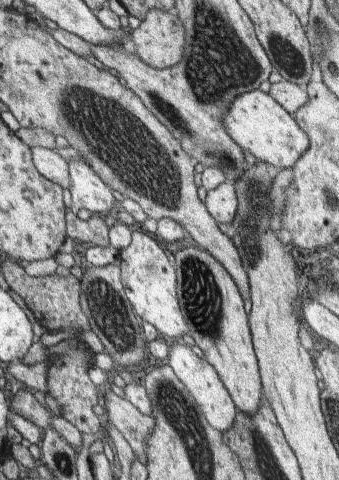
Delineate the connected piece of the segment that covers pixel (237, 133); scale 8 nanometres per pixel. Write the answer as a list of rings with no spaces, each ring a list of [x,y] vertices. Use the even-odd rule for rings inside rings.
[[[260,89],[237,96],[221,118],[228,136],[258,161],[266,163],[275,171],[293,168],[299,158],[309,149],[308,135],[300,128],[295,117],[284,110],[275,98]]]

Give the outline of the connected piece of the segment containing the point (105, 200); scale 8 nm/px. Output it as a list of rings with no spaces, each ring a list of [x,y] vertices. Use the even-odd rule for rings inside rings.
[[[84,160],[69,161],[71,176],[71,210],[74,213],[84,208],[92,214],[110,214],[116,204],[112,189],[94,172],[94,169]]]

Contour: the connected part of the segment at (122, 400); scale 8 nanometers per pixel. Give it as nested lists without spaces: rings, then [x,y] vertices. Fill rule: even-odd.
[[[103,389],[102,396],[109,422],[124,435],[128,444],[132,447],[134,454],[144,464],[147,461],[145,453],[146,437],[152,432],[155,425],[153,416],[140,412],[126,397],[116,395],[116,392]]]

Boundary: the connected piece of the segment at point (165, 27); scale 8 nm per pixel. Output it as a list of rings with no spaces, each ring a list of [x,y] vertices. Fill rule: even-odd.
[[[150,9],[140,26],[131,33],[138,56],[155,69],[176,66],[184,56],[186,29],[179,16]]]

